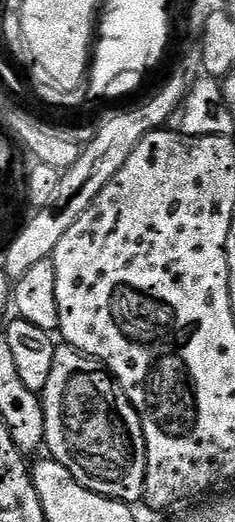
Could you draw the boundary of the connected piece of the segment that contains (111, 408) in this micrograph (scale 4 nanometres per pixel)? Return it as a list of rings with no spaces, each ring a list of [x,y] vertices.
[[[67,346],[57,347],[54,354],[54,367],[50,369],[50,379],[46,382],[42,393],[42,403],[44,405],[44,444],[49,448],[51,459],[58,461],[86,490],[94,490],[94,494],[109,496],[115,500],[125,500],[127,504],[135,505],[136,499],[139,501],[144,494],[144,483],[148,473],[148,455],[146,454],[146,438],[142,430],[140,415],[134,410],[134,406],[124,396],[124,391],[120,389],[119,384],[112,378],[111,372],[100,363],[99,360],[93,360],[91,356],[86,356],[82,352],[77,352],[75,348]]]

